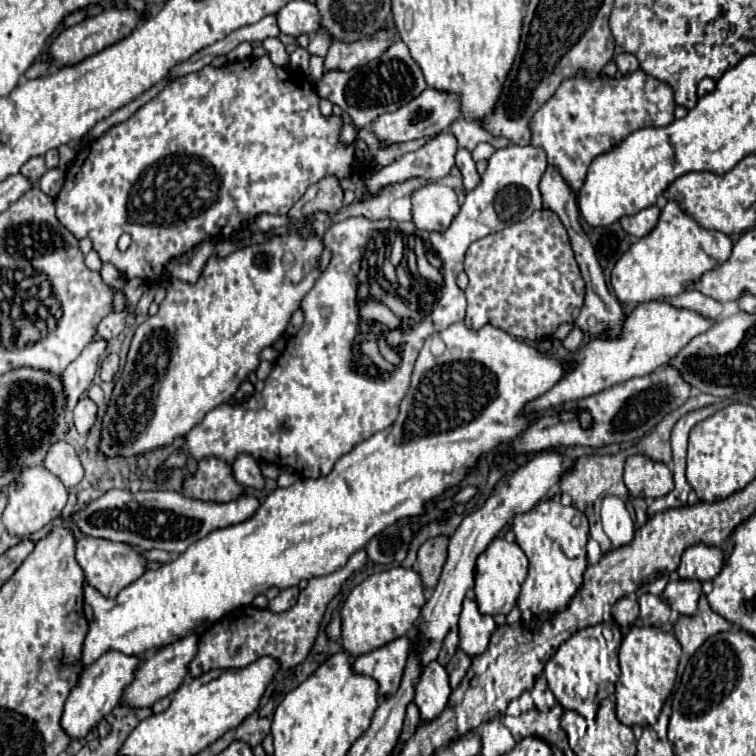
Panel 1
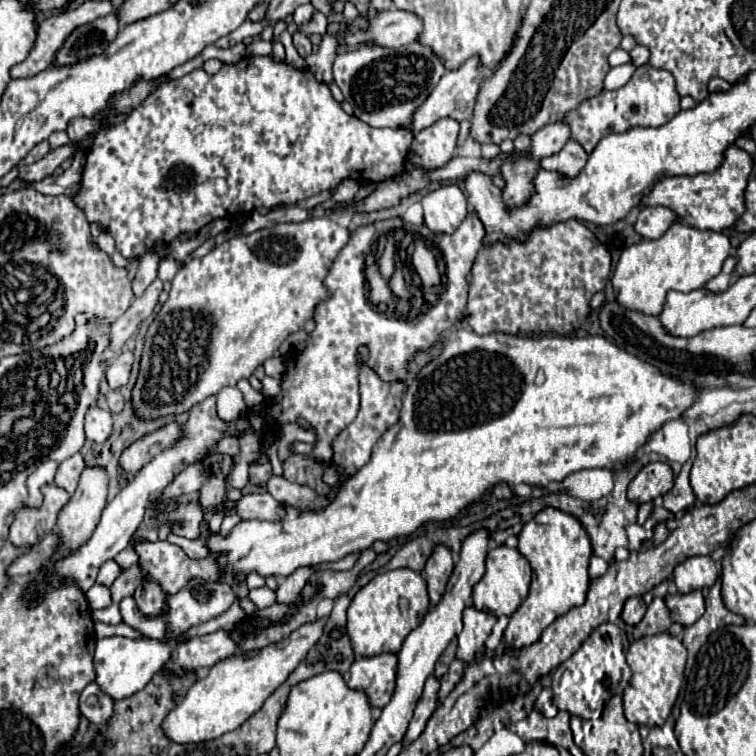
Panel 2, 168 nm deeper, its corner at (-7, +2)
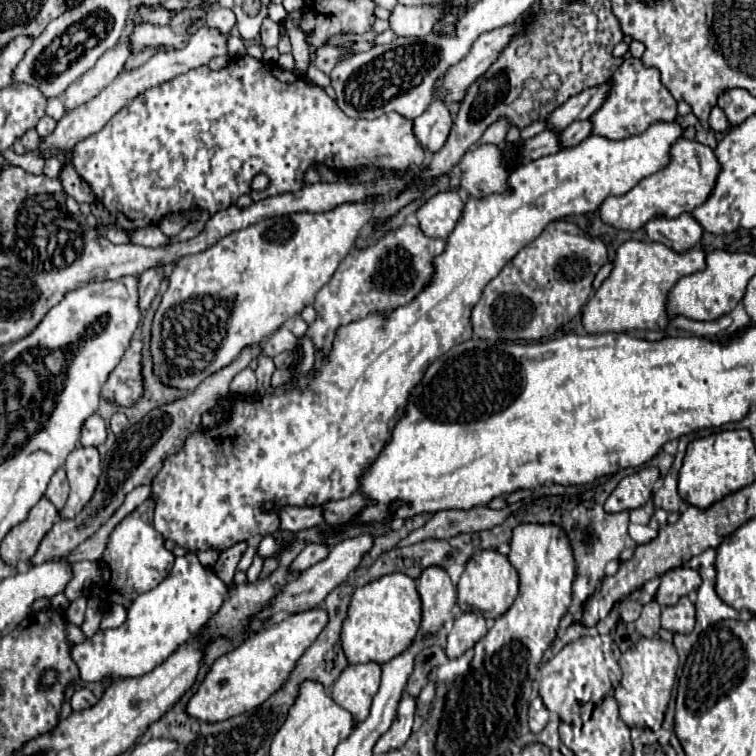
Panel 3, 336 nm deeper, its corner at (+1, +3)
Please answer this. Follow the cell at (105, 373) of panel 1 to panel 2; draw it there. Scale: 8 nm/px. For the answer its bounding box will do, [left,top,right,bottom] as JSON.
[107,351,133,389]

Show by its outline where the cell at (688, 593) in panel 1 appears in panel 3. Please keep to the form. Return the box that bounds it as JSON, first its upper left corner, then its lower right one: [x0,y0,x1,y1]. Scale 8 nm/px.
[661,596,695,634]

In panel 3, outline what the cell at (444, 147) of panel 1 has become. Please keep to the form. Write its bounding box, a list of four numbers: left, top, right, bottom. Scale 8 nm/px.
[413,100,453,154]

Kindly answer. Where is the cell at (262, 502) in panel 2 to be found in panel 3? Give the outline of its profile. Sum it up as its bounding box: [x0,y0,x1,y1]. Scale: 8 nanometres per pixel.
[279,506,325,534]

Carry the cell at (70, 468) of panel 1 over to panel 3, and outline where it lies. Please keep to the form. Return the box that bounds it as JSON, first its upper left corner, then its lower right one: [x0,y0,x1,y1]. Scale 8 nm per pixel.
[45,468,69,512]

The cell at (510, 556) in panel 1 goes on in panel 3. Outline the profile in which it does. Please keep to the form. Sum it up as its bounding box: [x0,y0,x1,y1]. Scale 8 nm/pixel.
[457,550,517,618]

